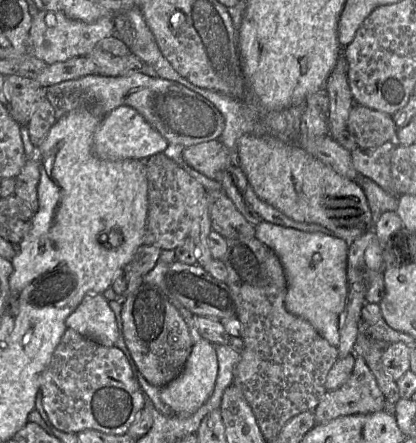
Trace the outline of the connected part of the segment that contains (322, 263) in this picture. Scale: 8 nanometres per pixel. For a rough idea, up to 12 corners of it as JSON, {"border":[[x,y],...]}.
{"border":[[262,220],[286,310],[338,348],[349,244]]}

